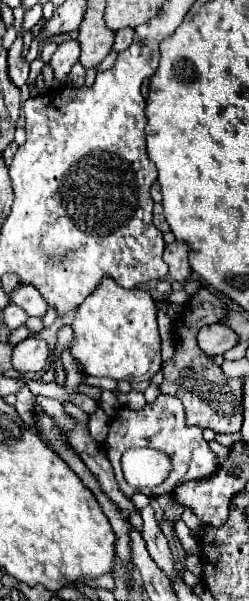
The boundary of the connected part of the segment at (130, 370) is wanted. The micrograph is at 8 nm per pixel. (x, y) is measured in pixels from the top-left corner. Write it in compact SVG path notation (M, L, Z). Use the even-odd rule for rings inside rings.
M104 279L100 287L78 307L72 321L74 339L72 357L84 373L94 377L110 377L124 381L150 381L160 371L160 333L156 323L156 305L150 293L140 289L122 289L112 279Z

